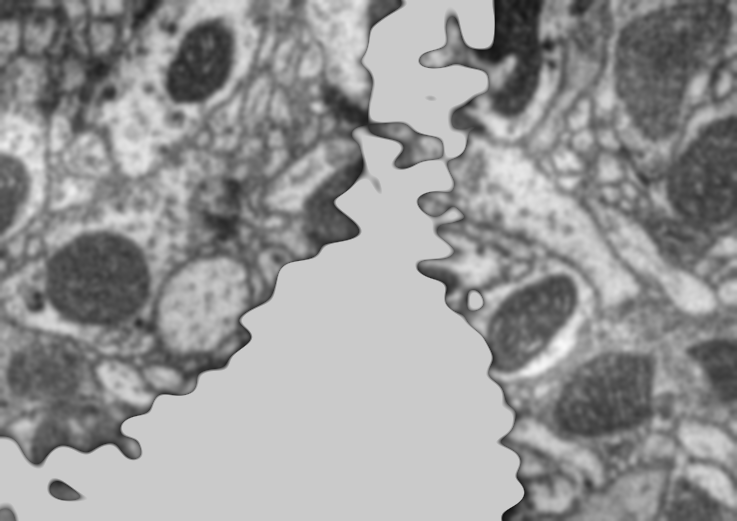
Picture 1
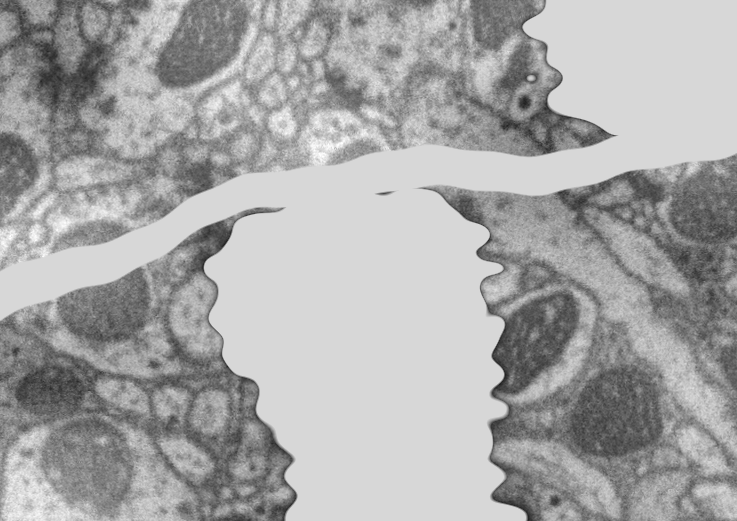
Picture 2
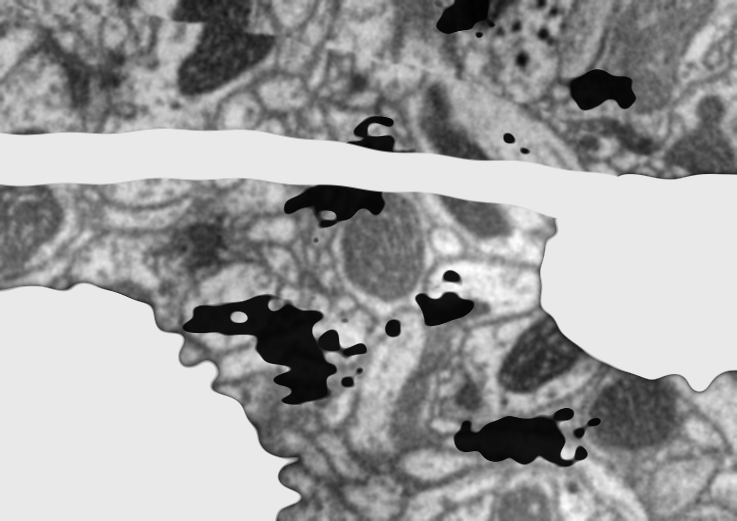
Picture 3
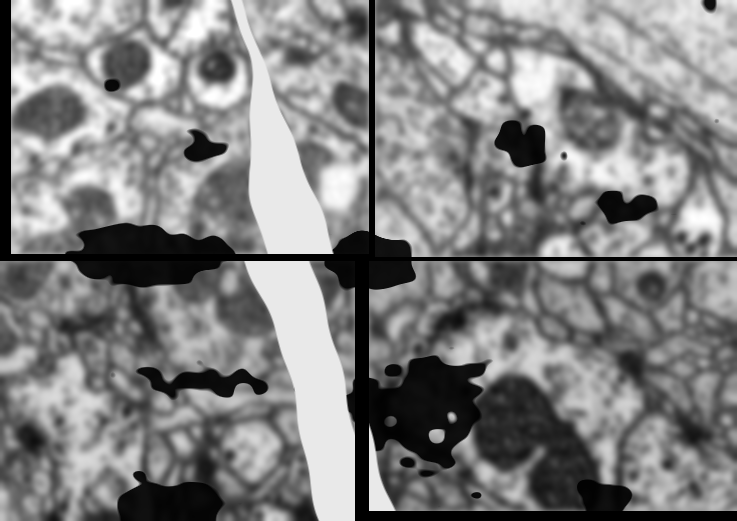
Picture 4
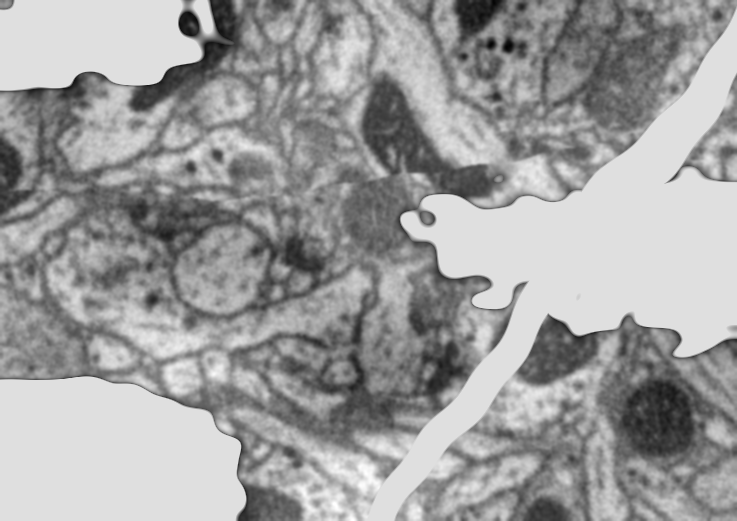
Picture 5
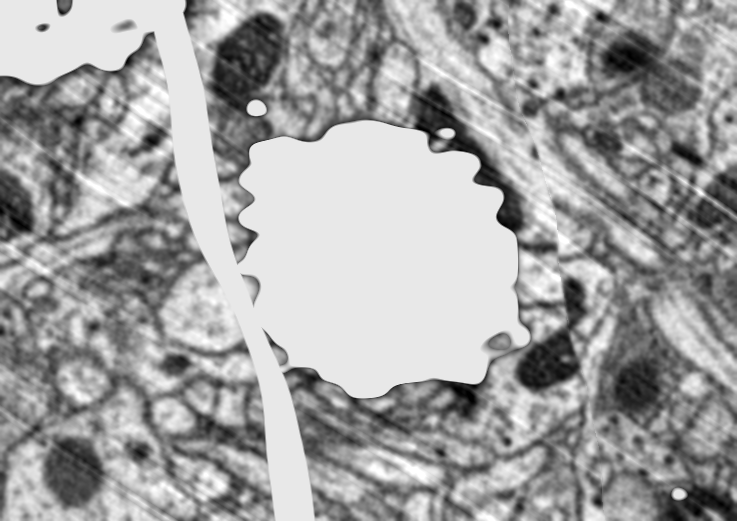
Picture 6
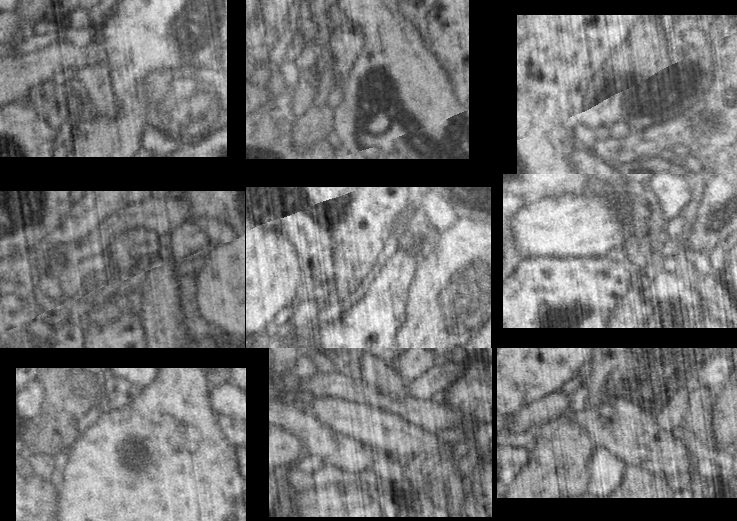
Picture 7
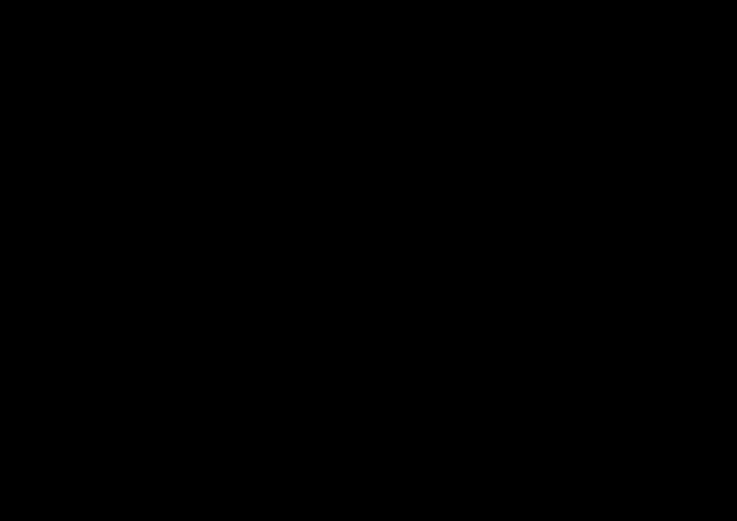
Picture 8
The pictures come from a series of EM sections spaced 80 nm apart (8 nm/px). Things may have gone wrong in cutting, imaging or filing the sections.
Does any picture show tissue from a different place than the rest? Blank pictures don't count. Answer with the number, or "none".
4

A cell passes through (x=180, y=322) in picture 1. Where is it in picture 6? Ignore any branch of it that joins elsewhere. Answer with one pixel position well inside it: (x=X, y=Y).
(x=214, y=308)

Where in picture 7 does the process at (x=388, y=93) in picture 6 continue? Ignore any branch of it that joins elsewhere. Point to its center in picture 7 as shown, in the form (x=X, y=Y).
(x=346, y=42)

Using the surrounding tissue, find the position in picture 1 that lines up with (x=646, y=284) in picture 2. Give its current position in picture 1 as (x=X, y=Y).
(x=645, y=278)

